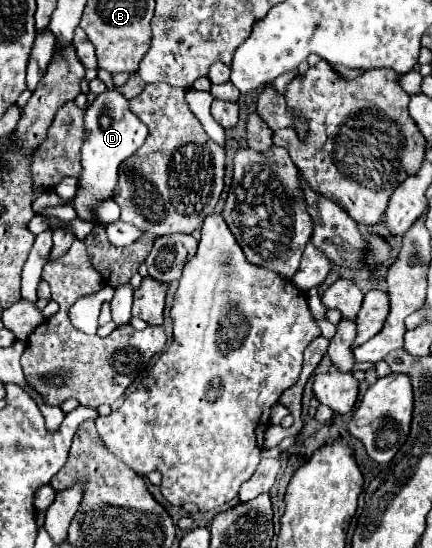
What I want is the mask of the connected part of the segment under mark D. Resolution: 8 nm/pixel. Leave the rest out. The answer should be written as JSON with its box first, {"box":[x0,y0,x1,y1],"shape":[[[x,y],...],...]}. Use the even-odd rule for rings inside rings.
{"box":[73,89,147,225],"shape":[[[119,89],[105,91],[97,95],[91,107],[85,111],[85,145],[81,147],[81,173],[77,177],[77,193],[73,197],[73,209],[79,219],[91,221],[93,225],[99,223],[97,219],[97,205],[105,199],[111,199],[117,185],[117,169],[119,165],[131,157],[145,141],[147,129],[145,125],[127,109],[129,99],[125,99]]]}

